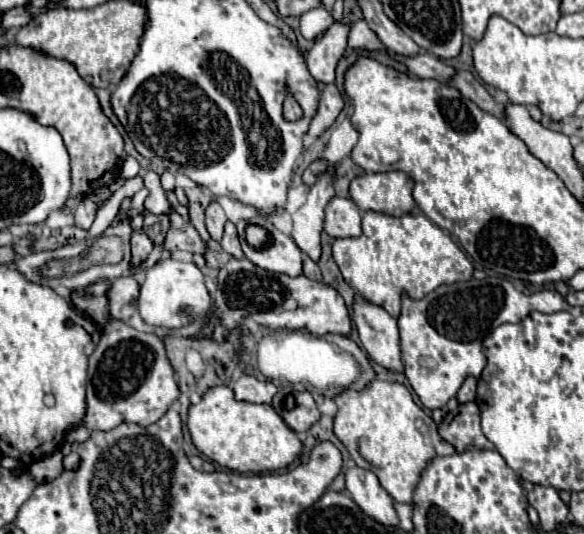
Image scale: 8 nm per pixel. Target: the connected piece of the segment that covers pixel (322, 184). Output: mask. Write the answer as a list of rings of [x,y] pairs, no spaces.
[[[328,165],[326,175],[322,175],[322,179],[318,179],[318,183],[312,185],[306,203],[292,215],[294,219],[292,239],[314,263],[318,263],[322,255],[320,235],[324,225],[324,207],[332,197],[334,197],[332,165]]]

